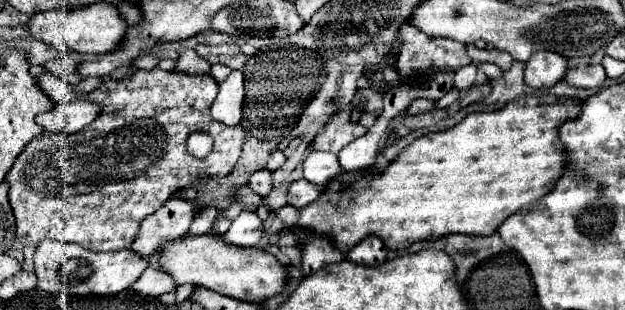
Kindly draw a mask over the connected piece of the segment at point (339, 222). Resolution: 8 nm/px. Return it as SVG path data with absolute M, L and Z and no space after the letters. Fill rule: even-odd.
M524 95L524 97L518 97L514 101L510 101L504 109L500 111L494 111L494 113L468 113L458 125L454 125L452 129L446 129L446 131L438 131L438 133L428 133L428 135L422 135L420 139L416 139L414 143L410 143L406 149L402 149L398 153L398 157L394 161L388 163L388 167L380 173L374 173L374 171L358 171L358 173L342 173L338 175L336 179L332 179L326 189L322 191L322 195L312 201L310 205L302 207L300 209L300 225L294 225L290 227L292 229L292 235L296 237L296 245L302 249L304 247L304 239L300 237L300 233L308 233L308 235L320 235L324 239L328 239L332 243L332 247L336 247L338 251L342 253L348 253L354 245L358 245L366 235L376 235L384 241L384 245L390 249L390 251L402 251L402 249L408 249L412 243L416 241L436 241L444 235L450 235L450 233L464 233L464 235L492 235L502 221L506 221L514 211L522 209L522 207L528 207L532 205L534 201L538 201L540 197L544 197L556 183L556 179L562 175L562 167L566 163L566 157L564 157L564 147L560 145L558 141L558 127L560 123L568 121L568 119L574 119L580 111L580 101L576 99L568 99L568 97L556 97L556 95Z

